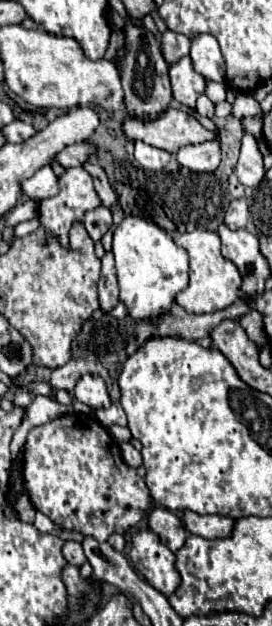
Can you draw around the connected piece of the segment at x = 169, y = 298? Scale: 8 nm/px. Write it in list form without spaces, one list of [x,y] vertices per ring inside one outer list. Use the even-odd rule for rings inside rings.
[[[127,215],[113,231],[113,255],[119,281],[119,301],[135,321],[153,321],[167,313],[179,291],[189,283],[187,251],[179,249],[171,235],[151,221]]]

